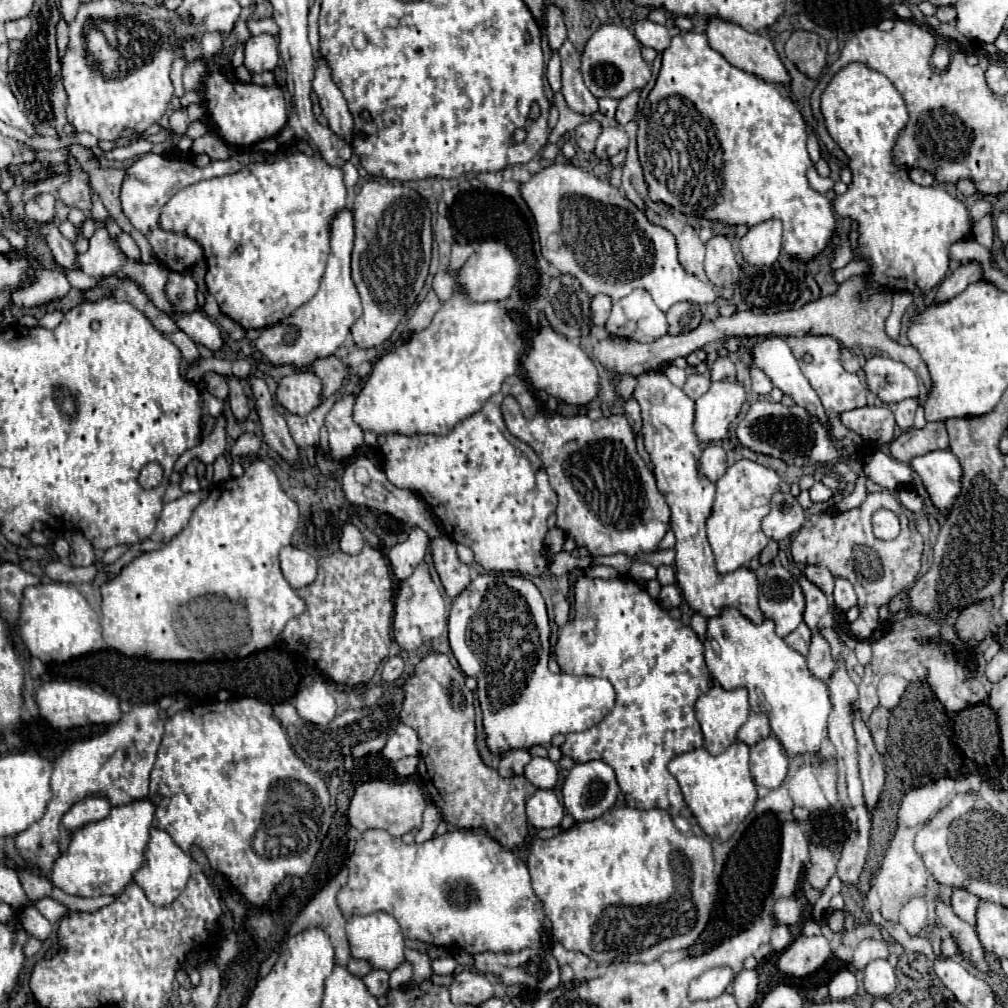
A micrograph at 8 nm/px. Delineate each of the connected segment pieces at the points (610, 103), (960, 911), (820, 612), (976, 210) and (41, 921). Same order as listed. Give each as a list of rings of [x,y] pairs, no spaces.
[[[598,98],[598,110],[608,118],[614,118],[616,106],[618,106],[618,102],[614,98]]]
[[[956,888],[956,890],[952,892],[950,902],[952,902],[952,910],[954,910],[962,920],[966,920],[970,926],[976,924],[976,908],[978,908],[978,902],[980,902],[978,896],[970,894],[970,892],[964,890],[964,888]]]
[[[802,578],[802,580],[800,580],[800,586],[802,586],[802,592],[804,592],[804,596],[806,596],[804,622],[806,622],[812,630],[816,630],[820,618],[830,610],[828,600],[826,600],[824,592],[822,592],[818,586],[814,586],[810,580]]]
[[[978,200],[972,208],[970,208],[970,214],[972,214],[972,220],[976,222],[976,220],[980,220],[982,216],[986,216],[986,214],[994,214],[996,212],[996,206],[994,206],[994,202],[992,200]]]
[[[24,908],[22,912],[20,912],[20,920],[22,920],[22,926],[24,926],[24,930],[30,934],[30,936],[34,936],[36,940],[40,940],[40,942],[44,942],[44,940],[48,940],[50,936],[52,936],[52,926],[50,926],[50,922],[46,920],[46,918],[42,918],[42,914],[36,910],[36,908]]]

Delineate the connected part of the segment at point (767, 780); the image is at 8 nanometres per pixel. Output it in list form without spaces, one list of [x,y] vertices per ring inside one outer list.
[[[772,734],[750,750],[750,770],[758,786],[764,786],[768,790],[778,788],[788,774],[788,766],[790,756],[786,756],[780,740]]]

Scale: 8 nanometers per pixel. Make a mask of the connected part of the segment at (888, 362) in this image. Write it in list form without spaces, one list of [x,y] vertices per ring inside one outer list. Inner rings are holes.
[[[870,358],[864,364],[868,388],[886,404],[918,396],[918,378],[902,362],[892,358]]]

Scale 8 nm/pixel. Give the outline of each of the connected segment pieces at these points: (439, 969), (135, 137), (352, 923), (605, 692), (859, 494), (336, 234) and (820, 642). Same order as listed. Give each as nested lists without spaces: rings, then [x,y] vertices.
[[[452,956],[438,958],[438,960],[432,962],[432,970],[434,970],[434,974],[452,974],[456,966],[458,966],[458,962],[456,962]]]
[[[154,124],[154,126],[150,126],[148,130],[144,130],[144,132],[136,132],[136,130],[132,130],[132,128],[126,128],[126,130],[122,130],[122,134],[114,140],[116,142],[116,146],[118,148],[124,148],[124,146],[132,146],[134,142],[138,142],[140,138],[148,138],[148,136],[152,136],[152,134],[156,134],[156,130],[158,130],[158,126]]]
[[[376,912],[376,914],[354,914],[348,918],[346,924],[346,934],[350,942],[350,950],[354,958],[368,960],[372,968],[382,968],[392,972],[396,966],[404,962],[404,936],[394,920],[394,916],[386,912]]]
[[[480,574],[476,576],[464,590],[462,594],[452,602],[450,608],[450,648],[460,664],[460,670],[466,676],[472,676],[478,680],[478,700],[482,706],[482,714],[484,714],[484,730],[488,734],[486,744],[492,752],[504,754],[510,748],[530,748],[534,744],[542,744],[542,746],[550,746],[550,740],[554,734],[568,734],[568,732],[582,732],[586,728],[592,728],[594,724],[602,722],[604,716],[614,708],[614,688],[606,678],[596,678],[596,676],[572,676],[572,674],[552,674],[548,670],[548,660],[550,660],[550,624],[548,624],[548,614],[546,614],[546,604],[544,598],[540,594],[540,590],[534,586],[534,582],[530,582],[524,576],[516,576],[516,574]]]
[[[863,472],[859,475],[854,491],[841,498],[839,502],[836,503],[836,508],[839,512],[844,512],[852,508],[858,507],[864,502],[868,492],[866,490],[866,480],[867,477]]]
[[[344,208],[330,222],[330,258],[318,294],[284,320],[272,324],[270,328],[262,328],[260,336],[254,340],[254,346],[272,364],[296,364],[300,368],[306,368],[316,358],[336,354],[336,350],[344,344],[346,336],[350,334],[350,326],[362,314],[360,296],[350,276],[352,246],[354,246],[354,214],[352,210]]]
[[[818,632],[812,634],[812,644],[810,644],[810,652],[806,660],[808,660],[808,670],[812,672],[812,676],[822,682],[828,682],[836,670],[836,662],[830,654],[830,646]]]

